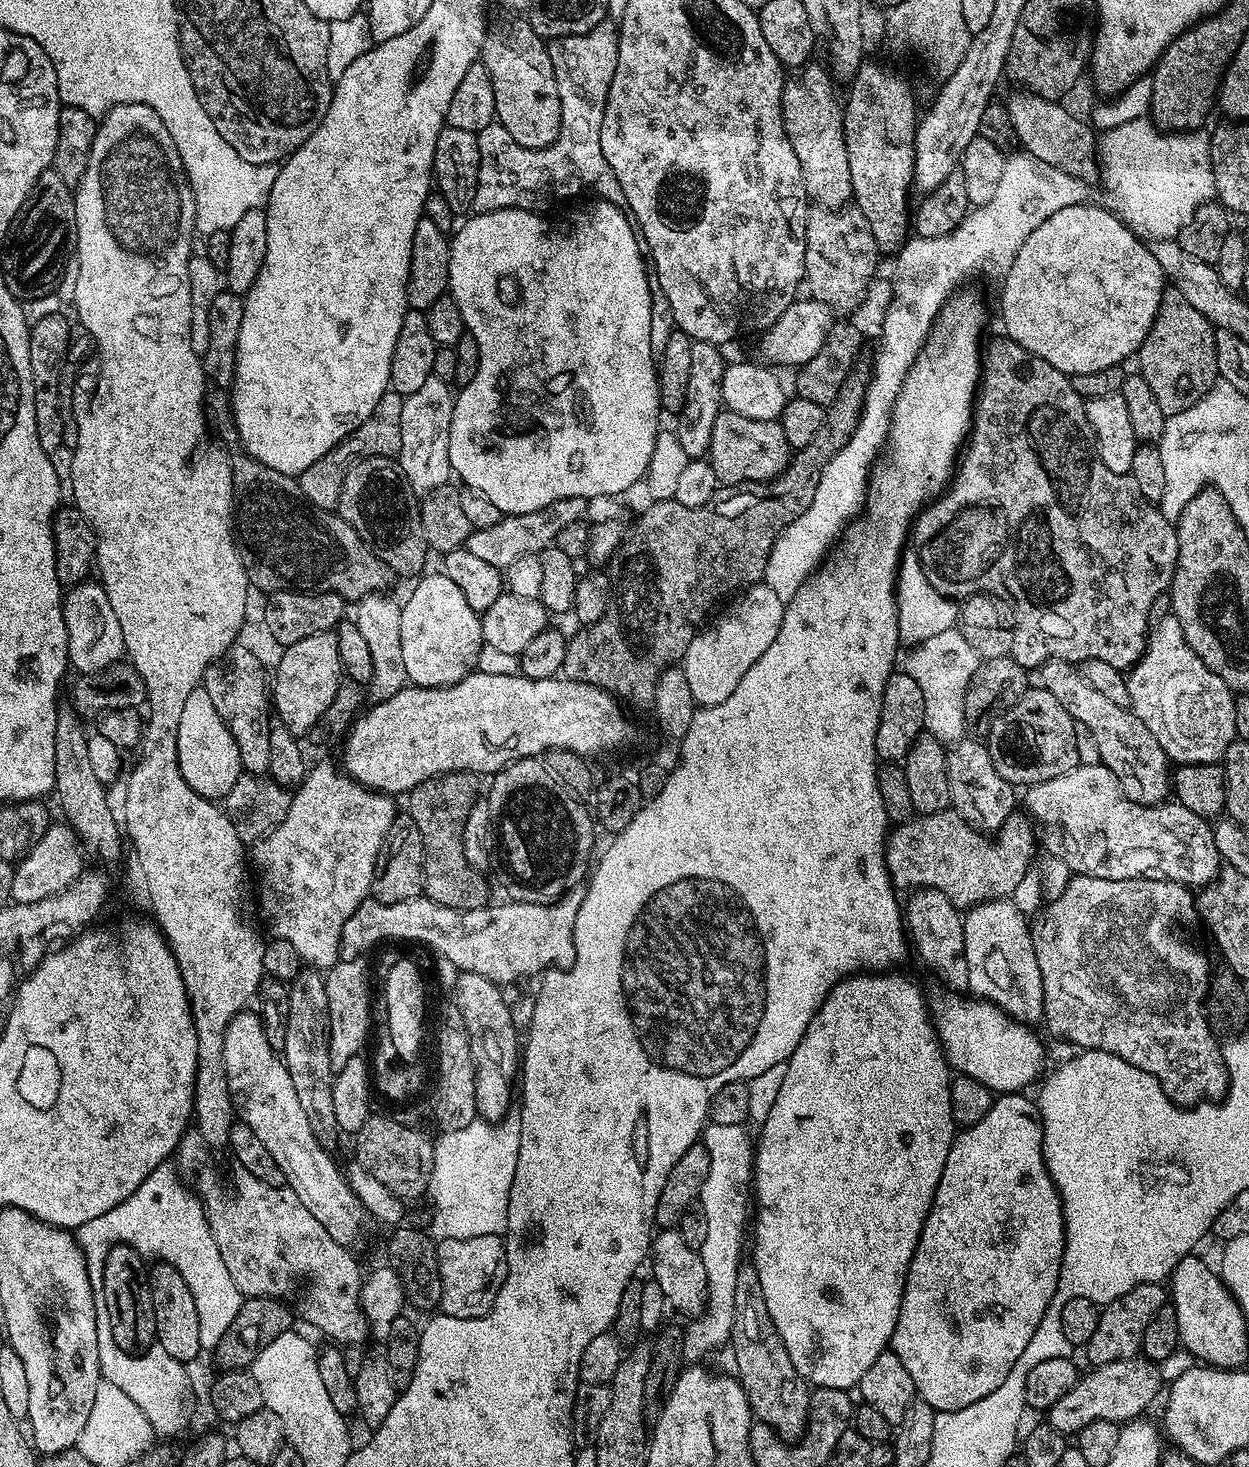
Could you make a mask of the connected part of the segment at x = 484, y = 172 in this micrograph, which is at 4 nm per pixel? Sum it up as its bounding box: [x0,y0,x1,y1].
[471,23,626,212]

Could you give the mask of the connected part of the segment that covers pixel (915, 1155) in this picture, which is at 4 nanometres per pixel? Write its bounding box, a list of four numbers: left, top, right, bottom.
[754,974,958,1390]

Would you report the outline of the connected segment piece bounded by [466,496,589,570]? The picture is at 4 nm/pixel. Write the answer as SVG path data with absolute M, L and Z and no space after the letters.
M575 496L574 498L562 498L542 510L530 514L503 515L496 525L473 530L468 536L466 546L470 550L470 554L490 562L490 566L507 570L510 562L522 558L522 554L539 554L545 548L553 547L559 541L559 534L563 530L584 520L584 511L587 510L588 504L589 501L585 497Z

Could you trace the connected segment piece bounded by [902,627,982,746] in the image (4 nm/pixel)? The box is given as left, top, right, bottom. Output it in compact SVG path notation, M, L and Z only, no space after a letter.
M959 627L942 630L942 634L934 634L934 638L926 638L926 642L915 645L911 649L908 661L903 661L902 668L918 682L924 699L924 727L927 735L938 738L940 743L951 746L957 740L965 739L966 721L964 710L976 668L982 663L981 657L962 638Z

